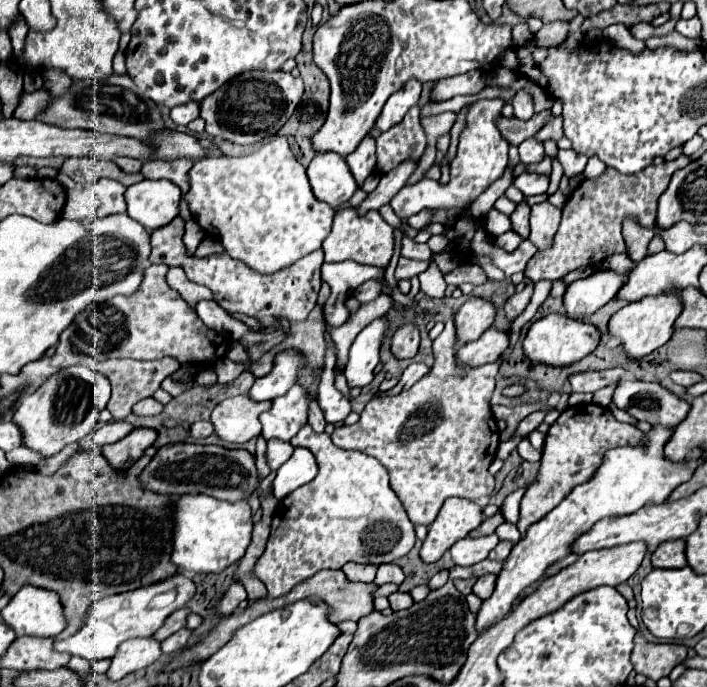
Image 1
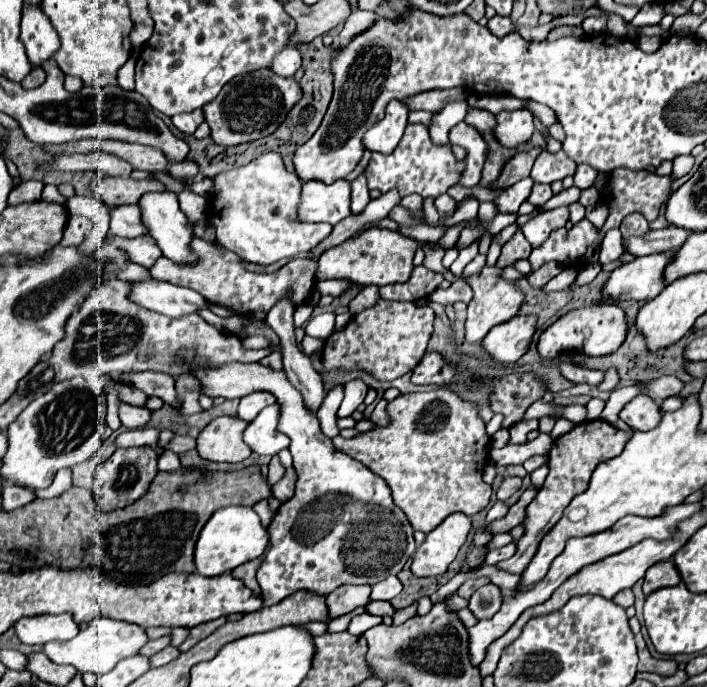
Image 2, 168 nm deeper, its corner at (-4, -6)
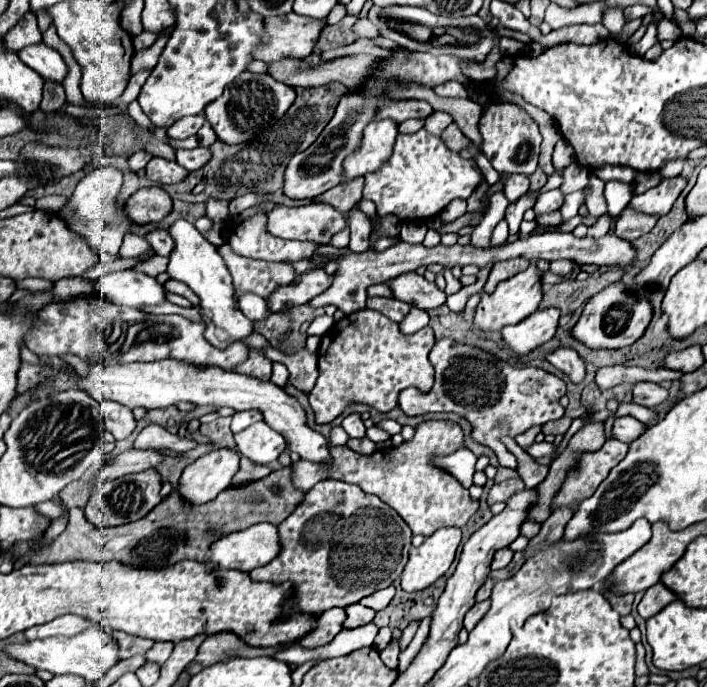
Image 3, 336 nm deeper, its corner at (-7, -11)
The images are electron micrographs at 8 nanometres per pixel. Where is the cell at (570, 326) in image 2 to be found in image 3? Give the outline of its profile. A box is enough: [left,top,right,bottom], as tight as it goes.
[573,281,653,349]

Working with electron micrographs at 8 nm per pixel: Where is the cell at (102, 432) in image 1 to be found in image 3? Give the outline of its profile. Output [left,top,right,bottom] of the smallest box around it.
[135,425,197,453]

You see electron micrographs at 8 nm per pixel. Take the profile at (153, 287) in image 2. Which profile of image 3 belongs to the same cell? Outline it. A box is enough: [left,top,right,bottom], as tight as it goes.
[97,271,165,307]

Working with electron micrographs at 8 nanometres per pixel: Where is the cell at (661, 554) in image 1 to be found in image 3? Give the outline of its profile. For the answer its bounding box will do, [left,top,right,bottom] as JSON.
[637,583,677,619]

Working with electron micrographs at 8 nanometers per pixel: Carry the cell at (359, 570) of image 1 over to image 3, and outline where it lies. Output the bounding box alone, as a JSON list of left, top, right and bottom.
[299,607,343,649]

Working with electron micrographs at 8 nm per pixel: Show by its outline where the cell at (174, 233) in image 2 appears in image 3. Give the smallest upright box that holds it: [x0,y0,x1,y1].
[167,219,253,349]

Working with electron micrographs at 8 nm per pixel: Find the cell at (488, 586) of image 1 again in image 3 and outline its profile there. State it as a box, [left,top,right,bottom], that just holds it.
[465,601,489,631]

